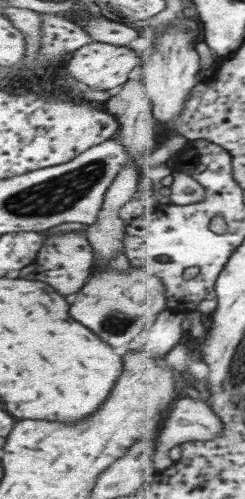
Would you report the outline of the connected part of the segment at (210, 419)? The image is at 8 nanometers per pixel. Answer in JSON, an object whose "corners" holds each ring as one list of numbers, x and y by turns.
{"corners":[[182,396,174,402,170,410,170,418,166,418,164,436,158,438,158,454,156,454,156,468,166,468,168,452,179,446,182,442,203,440,209,441,214,437,222,436,223,422,220,416,206,404,203,399]]}

